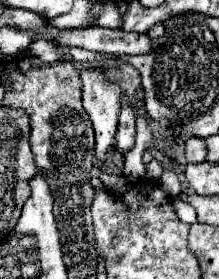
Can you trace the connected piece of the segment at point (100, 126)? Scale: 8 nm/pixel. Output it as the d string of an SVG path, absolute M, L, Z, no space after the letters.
M84 70L82 78L82 98L84 110L92 120L96 134L96 158L106 160L110 148L116 146L116 128L120 116L120 88L106 82L102 70Z

